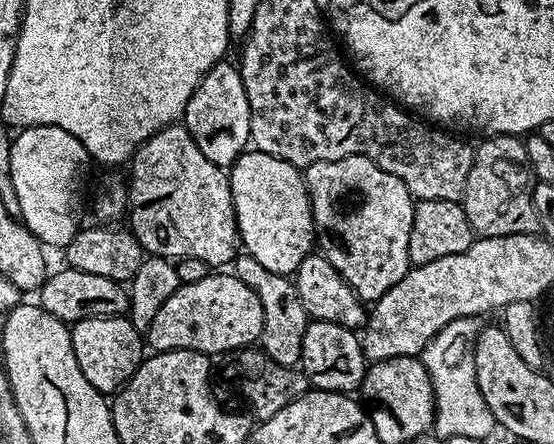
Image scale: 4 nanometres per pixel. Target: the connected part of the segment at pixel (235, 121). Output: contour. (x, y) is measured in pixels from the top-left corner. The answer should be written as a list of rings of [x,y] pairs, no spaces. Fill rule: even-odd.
[[[235,63],[216,64],[198,82],[190,102],[182,117],[184,129],[194,138],[198,150],[210,158],[222,169],[231,169],[236,159],[249,147],[248,139],[254,136],[252,131],[252,111],[246,98],[246,86],[240,77],[240,69]]]

